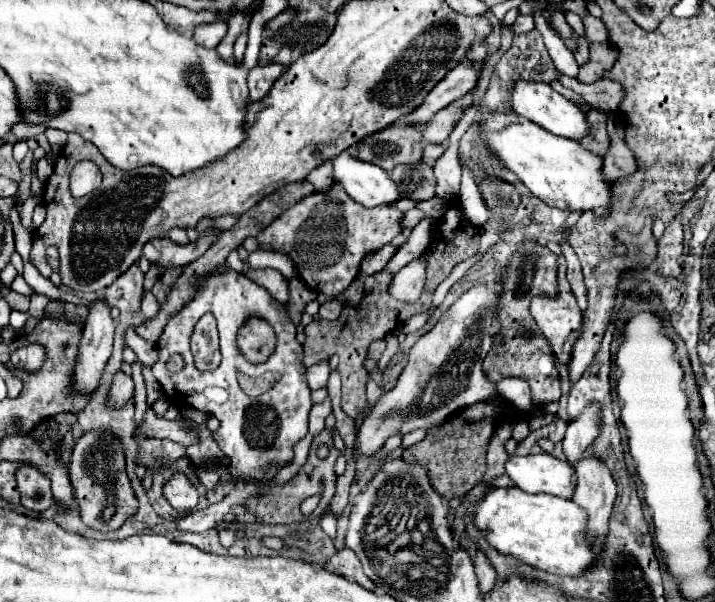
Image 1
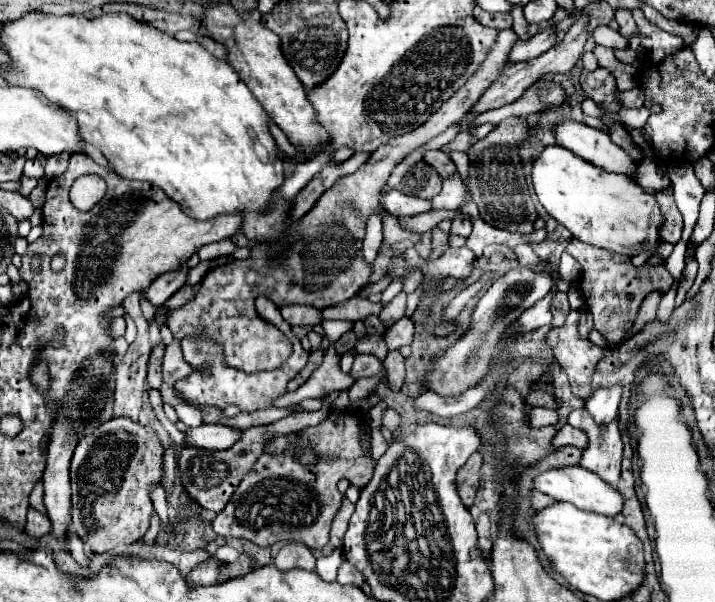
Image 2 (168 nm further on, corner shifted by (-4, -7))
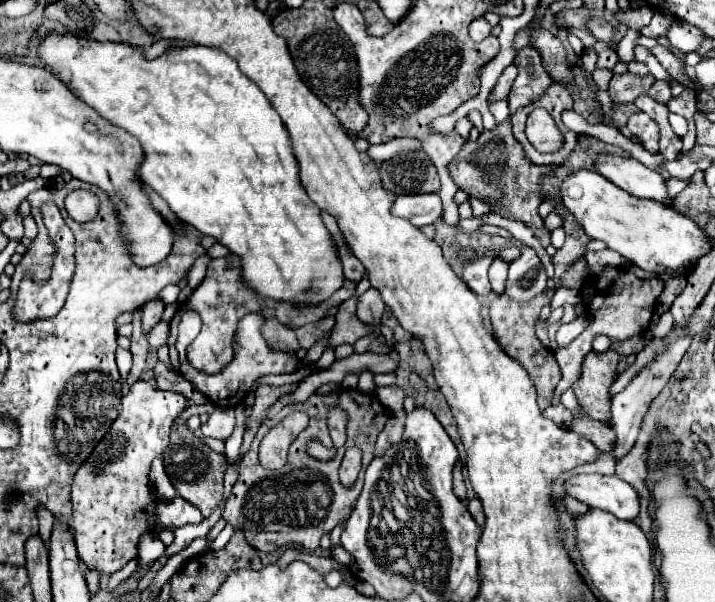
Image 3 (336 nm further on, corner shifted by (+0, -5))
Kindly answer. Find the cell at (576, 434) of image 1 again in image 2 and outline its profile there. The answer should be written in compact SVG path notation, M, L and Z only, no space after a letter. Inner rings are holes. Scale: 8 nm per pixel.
M616 385L612 389L598 389L586 399L584 409L590 413L590 417L596 421L596 425L608 425L616 417L620 395L622 395L620 385Z

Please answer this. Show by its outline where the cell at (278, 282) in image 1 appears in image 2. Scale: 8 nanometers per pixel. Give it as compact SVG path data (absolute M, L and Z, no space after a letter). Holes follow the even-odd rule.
M284 305L280 311L290 325L318 325L322 321L320 309L308 305Z

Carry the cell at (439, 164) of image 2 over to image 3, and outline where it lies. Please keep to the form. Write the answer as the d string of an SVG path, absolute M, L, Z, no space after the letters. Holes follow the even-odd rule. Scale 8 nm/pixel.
M510 121L498 125L494 131L484 131L484 133L488 137L480 137L478 143L468 143L468 149L460 153L456 165L452 165L452 179L470 197L492 203L494 213L500 213L502 217L522 221L524 225L528 225L534 231L534 235L540 239L540 243L548 247L550 231L544 227L544 219L538 215L538 207L546 199L540 181L544 175L552 173L554 165L550 167L532 165L524 157L520 143L512 137Z

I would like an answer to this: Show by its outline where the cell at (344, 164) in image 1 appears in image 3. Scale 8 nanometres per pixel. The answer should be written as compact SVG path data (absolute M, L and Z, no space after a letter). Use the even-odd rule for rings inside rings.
M438 193L430 195L400 195L394 201L392 213L408 219L412 225L422 227L442 217L442 201Z

